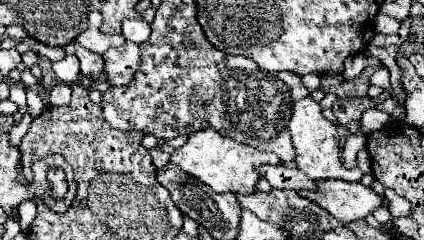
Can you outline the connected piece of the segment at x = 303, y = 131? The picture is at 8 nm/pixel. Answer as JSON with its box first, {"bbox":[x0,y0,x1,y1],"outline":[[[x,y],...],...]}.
{"bbox":[290,96,364,182],"outline":[[[310,96],[294,102],[292,108],[292,118],[290,118],[290,134],[292,142],[296,148],[296,164],[298,168],[308,174],[312,180],[326,180],[326,178],[344,178],[344,180],[354,180],[360,182],[364,172],[359,168],[346,169],[340,164],[340,136],[338,130],[332,122],[328,122],[322,116],[322,108],[316,100]]]}

